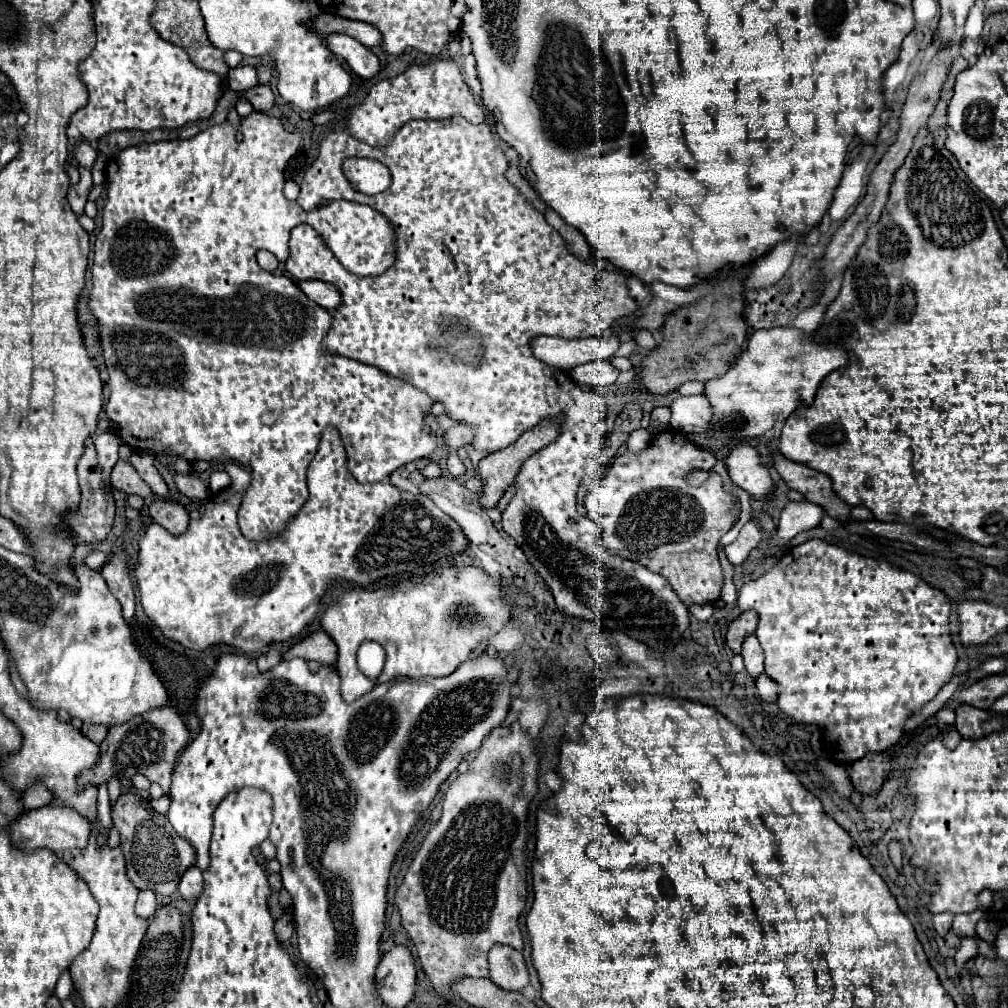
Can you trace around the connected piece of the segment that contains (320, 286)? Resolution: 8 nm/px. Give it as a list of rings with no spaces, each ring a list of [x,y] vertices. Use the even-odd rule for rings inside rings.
[[[307,280],[307,282],[299,282],[299,288],[313,300],[317,302],[319,306],[327,308],[333,312],[333,308],[337,308],[341,304],[341,294],[335,286],[327,284],[327,282],[321,282],[321,280]]]

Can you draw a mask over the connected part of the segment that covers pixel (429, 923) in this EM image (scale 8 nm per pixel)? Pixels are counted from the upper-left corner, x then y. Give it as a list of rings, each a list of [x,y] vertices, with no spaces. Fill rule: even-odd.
[[[513,722],[509,726],[497,726],[489,732],[489,736],[483,740],[483,746],[479,748],[479,754],[477,758],[471,762],[469,766],[469,772],[465,774],[459,774],[455,782],[449,784],[447,792],[445,792],[445,800],[443,800],[443,812],[441,812],[441,818],[439,822],[427,832],[419,852],[415,854],[405,878],[403,878],[403,884],[397,888],[397,894],[395,894],[395,904],[399,908],[399,914],[401,917],[401,925],[407,934],[411,936],[411,940],[415,942],[417,946],[417,954],[419,954],[419,960],[427,972],[427,976],[431,978],[435,990],[443,996],[449,994],[449,984],[457,978],[463,978],[463,976],[487,976],[487,952],[493,944],[507,944],[507,946],[513,946],[513,948],[523,948],[523,936],[521,936],[521,930],[519,930],[519,916],[527,904],[527,866],[525,866],[525,852],[527,852],[527,830],[525,830],[525,822],[527,822],[527,808],[529,808],[529,802],[537,796],[539,792],[539,786],[537,786],[537,770],[539,770],[539,750],[537,750],[537,740],[533,736],[529,736],[519,722]],[[495,762],[505,762],[509,764],[511,768],[511,776],[507,782],[501,782],[497,780],[491,772],[489,772],[489,766],[493,766]]]

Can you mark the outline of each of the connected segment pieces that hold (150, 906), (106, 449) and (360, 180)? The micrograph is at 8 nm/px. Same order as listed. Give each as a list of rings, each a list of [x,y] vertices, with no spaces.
[[[141,890],[141,892],[139,892],[139,898],[137,898],[137,908],[135,908],[135,912],[137,912],[139,916],[143,916],[143,918],[149,918],[151,914],[155,914],[155,910],[157,910],[157,900],[155,900],[155,896],[157,896],[157,892],[153,892],[153,890]]]
[[[103,432],[103,434],[99,434],[99,436],[95,438],[99,464],[101,464],[101,468],[103,468],[103,480],[105,480],[107,486],[109,486],[109,472],[111,472],[113,464],[119,460],[119,456],[117,456],[119,444],[121,444],[121,440],[119,440],[117,434],[107,434],[107,432]]]
[[[349,158],[345,160],[343,170],[351,186],[363,194],[379,194],[391,184],[389,168],[371,158]]]

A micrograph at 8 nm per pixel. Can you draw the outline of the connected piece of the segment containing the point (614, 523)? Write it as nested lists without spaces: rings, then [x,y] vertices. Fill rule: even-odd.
[[[667,430],[653,438],[653,442],[637,452],[637,454],[621,454],[615,458],[615,462],[607,468],[605,476],[599,480],[593,480],[589,484],[589,492],[585,496],[585,508],[589,518],[601,528],[601,542],[603,546],[621,558],[637,560],[641,558],[641,566],[649,568],[651,572],[657,572],[661,576],[667,576],[669,584],[685,602],[691,604],[705,604],[719,598],[721,584],[723,584],[723,572],[717,558],[717,546],[723,534],[727,534],[735,522],[735,516],[731,514],[731,502],[737,498],[733,494],[723,492],[721,474],[713,472],[715,456],[711,452],[705,452],[697,446],[693,446],[683,432],[679,430]],[[703,468],[711,472],[709,482],[705,482],[701,488],[689,488],[685,484],[685,474],[689,470]]]

